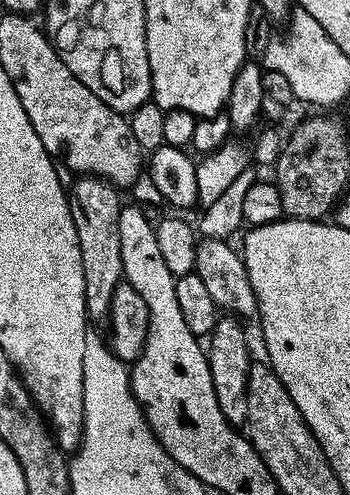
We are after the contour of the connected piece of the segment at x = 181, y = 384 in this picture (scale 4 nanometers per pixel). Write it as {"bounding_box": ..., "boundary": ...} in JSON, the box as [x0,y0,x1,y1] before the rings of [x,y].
{"bounding_box":[118,209,232,470],"boundary":[[[121,209],[118,240],[122,242],[124,281],[141,293],[150,311],[146,352],[142,352],[130,370],[132,391],[162,448],[185,470],[187,466],[192,466],[192,430],[229,430],[232,426],[218,404],[209,351],[202,345],[201,339],[190,332],[182,316],[177,279],[162,256],[153,219],[148,219],[140,210]]]}

